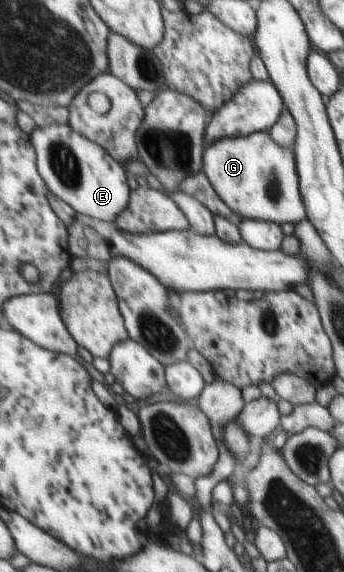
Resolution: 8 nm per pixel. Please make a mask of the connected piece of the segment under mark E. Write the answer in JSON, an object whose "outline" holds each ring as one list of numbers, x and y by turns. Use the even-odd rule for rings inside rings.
{"outline":[[69,122,37,127,32,136,39,156,39,169,48,187,76,212,114,222,128,209,133,192,129,172,104,146,76,132]]}

